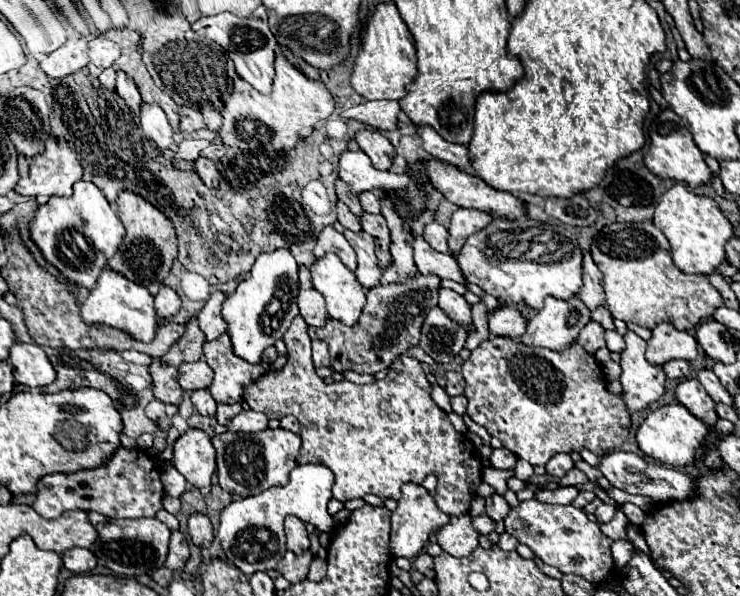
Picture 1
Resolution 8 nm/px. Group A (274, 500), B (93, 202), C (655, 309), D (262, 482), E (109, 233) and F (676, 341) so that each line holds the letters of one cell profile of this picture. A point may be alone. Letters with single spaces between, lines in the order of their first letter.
A
B E
C
D
F

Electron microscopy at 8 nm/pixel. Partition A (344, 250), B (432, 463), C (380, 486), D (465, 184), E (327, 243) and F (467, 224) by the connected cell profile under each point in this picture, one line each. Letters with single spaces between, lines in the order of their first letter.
A E
B C
D
F

